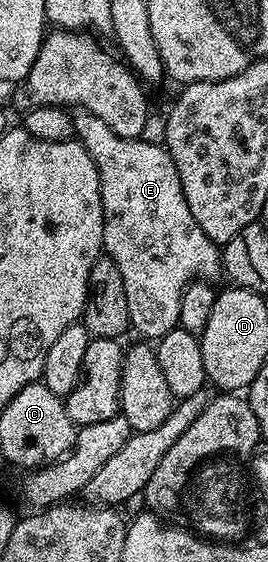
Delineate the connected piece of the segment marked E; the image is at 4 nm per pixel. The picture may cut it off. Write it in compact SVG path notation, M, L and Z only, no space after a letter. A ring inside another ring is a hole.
M86 109L77 110L73 118L74 137L88 151L100 175L100 195L104 211L102 247L105 256L111 257L116 267L120 267L120 275L124 278L130 329L138 332L142 339L163 337L178 324L180 299L187 287L195 283L213 282L213 277L222 273L222 250L212 239L208 239L208 235L204 235L204 231L200 231L200 223L192 219L176 163L168 150L136 137L116 135L116 131L112 131L112 127L104 123L104 119L96 119L96 115Z

